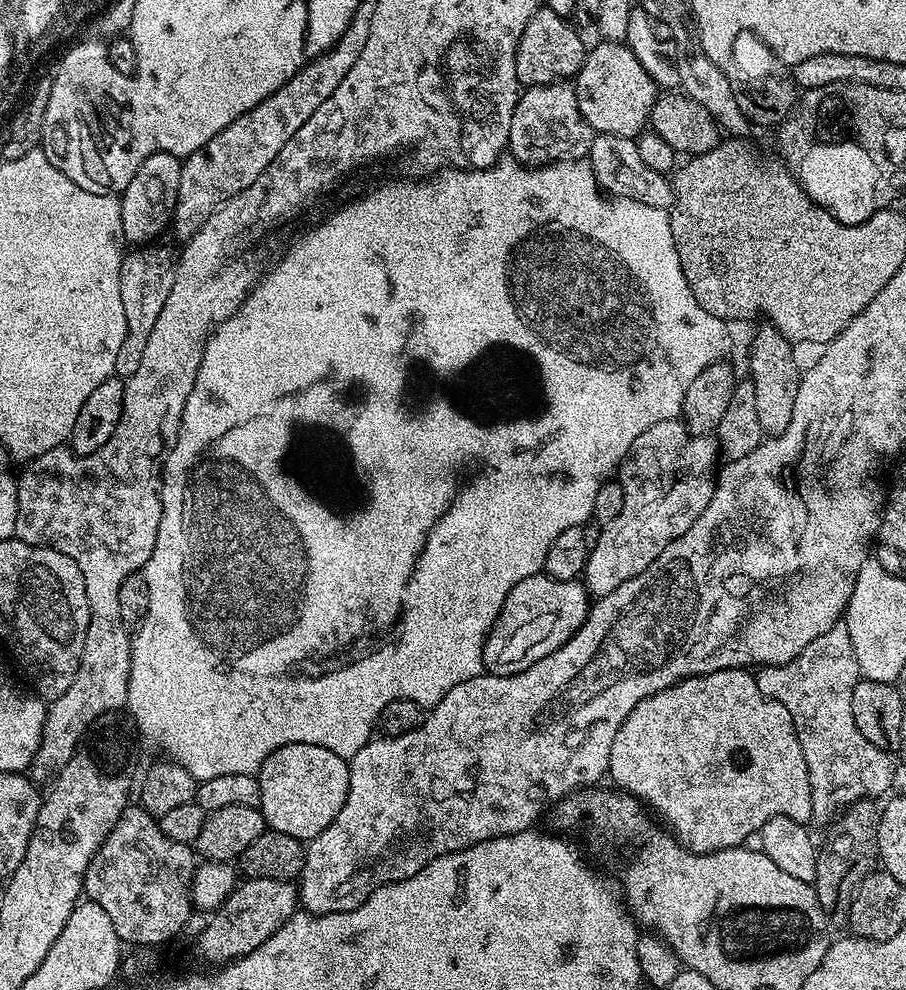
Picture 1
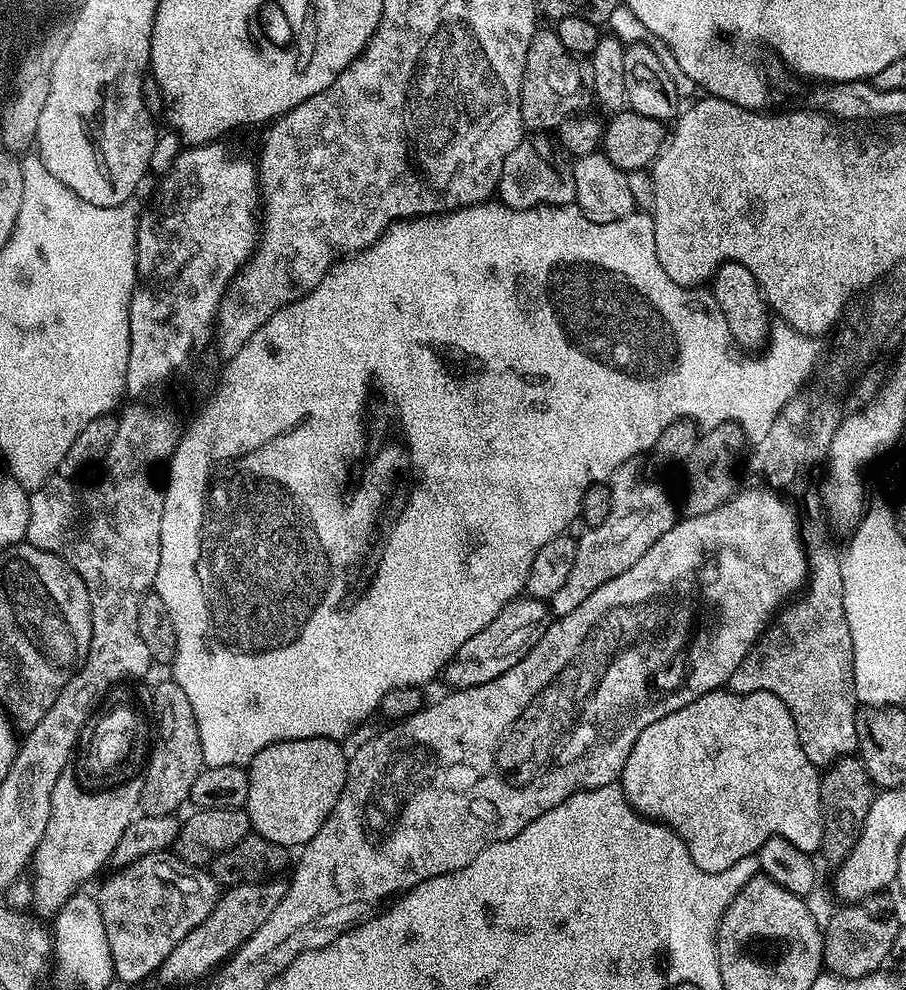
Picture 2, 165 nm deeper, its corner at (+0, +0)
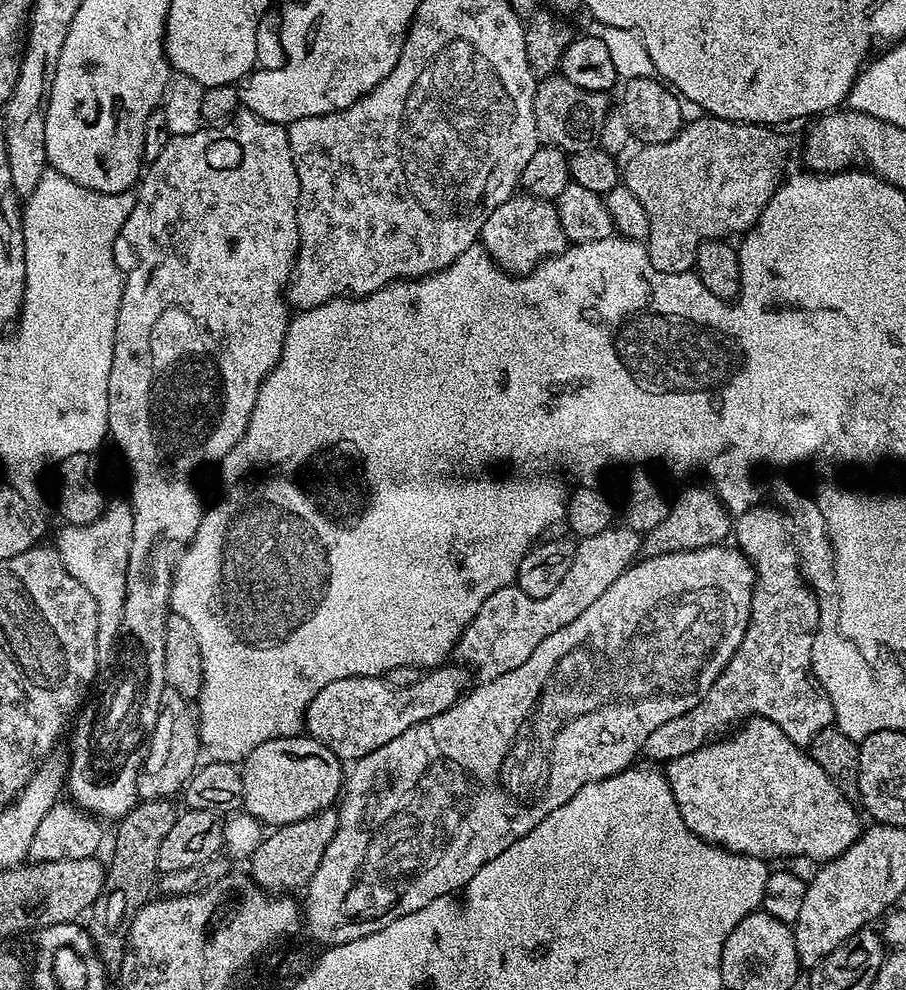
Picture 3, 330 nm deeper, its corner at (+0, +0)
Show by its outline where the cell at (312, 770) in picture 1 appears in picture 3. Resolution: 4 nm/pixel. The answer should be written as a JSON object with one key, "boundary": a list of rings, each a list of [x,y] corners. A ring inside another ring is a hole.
{"boundary":[[[307,734],[262,742],[242,762],[243,807],[261,825],[279,826],[310,818],[337,803],[346,779],[345,769],[340,768],[343,768],[342,761]]]}

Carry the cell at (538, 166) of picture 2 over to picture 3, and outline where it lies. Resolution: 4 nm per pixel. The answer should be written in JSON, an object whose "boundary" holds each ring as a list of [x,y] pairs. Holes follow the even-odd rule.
{"boundary":[[[513,194],[486,218],[480,231],[479,243],[501,268],[512,274],[527,274],[541,260],[564,251],[566,237],[564,229],[560,227],[556,205],[551,199]]]}

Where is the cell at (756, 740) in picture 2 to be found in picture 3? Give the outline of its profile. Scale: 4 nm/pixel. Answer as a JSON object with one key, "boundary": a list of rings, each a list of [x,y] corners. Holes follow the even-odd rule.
{"boundary":[[[753,715],[751,718],[745,719],[742,726],[744,726],[744,729],[737,736],[728,736],[725,740],[720,740],[721,738],[713,739],[688,754],[682,754],[681,757],[667,761],[668,785],[678,802],[680,813],[688,829],[708,844],[714,844],[717,848],[727,849],[727,851],[742,856],[758,856],[761,858],[769,858],[768,856],[805,856],[808,860],[820,860],[816,862],[831,862],[834,857],[842,855],[854,843],[858,835],[858,827],[856,828],[857,805],[853,801],[847,800],[838,790],[838,786],[834,786],[834,782],[826,774],[826,770],[822,770],[822,766],[818,766],[818,762],[814,762],[811,755],[801,745],[790,742],[790,738],[786,738],[784,731],[774,722],[770,722],[765,716]]]}

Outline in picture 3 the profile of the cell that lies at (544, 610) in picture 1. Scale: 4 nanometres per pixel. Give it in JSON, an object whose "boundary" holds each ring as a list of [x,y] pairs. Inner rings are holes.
{"boundary":[[[448,662],[443,666],[436,666],[428,670],[432,672],[425,671],[420,680],[414,682],[414,686],[405,688],[391,688],[387,679],[375,676],[351,676],[330,682],[330,686],[318,690],[318,694],[310,702],[306,717],[307,735],[322,742],[322,746],[329,748],[342,762],[360,760],[366,754],[378,750],[378,746],[386,746],[386,742],[390,742],[394,738],[398,738],[398,734],[410,730],[410,726],[434,718],[434,714],[442,714],[442,710],[456,704],[456,701],[464,695],[469,687],[468,672],[452,663]]]}

